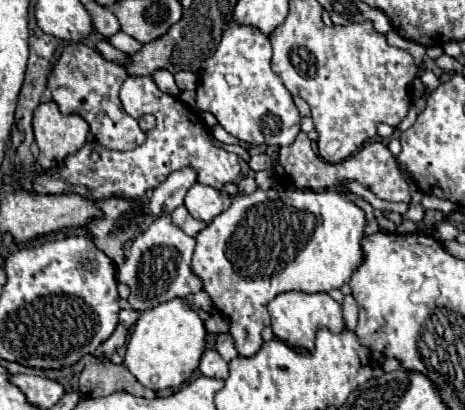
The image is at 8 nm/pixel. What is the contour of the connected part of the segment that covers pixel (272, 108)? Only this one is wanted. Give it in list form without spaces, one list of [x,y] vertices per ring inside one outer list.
[[[232,23],[212,57],[204,61],[200,71],[200,87],[196,103],[202,111],[212,113],[218,123],[234,137],[250,145],[290,145],[300,133],[300,113],[290,91],[270,67],[272,49],[266,35],[254,27]]]

